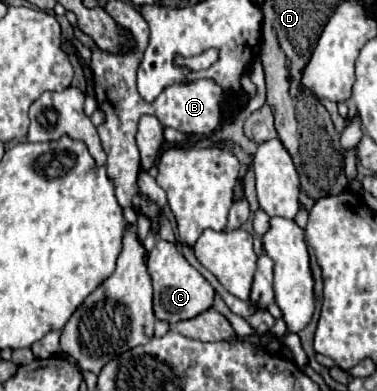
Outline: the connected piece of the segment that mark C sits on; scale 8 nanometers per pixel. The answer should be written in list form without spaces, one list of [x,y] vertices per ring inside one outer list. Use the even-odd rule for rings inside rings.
[[[159,238],[155,248],[149,254],[147,268],[149,268],[149,276],[153,280],[153,310],[155,310],[155,316],[159,320],[165,320],[171,326],[175,326],[179,320],[193,318],[193,316],[197,316],[197,314],[201,314],[201,312],[205,312],[207,308],[213,306],[215,290],[201,276],[201,272],[195,270],[185,260],[185,256],[177,250],[175,244]]]

